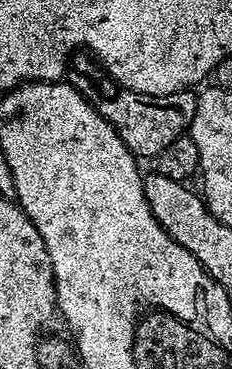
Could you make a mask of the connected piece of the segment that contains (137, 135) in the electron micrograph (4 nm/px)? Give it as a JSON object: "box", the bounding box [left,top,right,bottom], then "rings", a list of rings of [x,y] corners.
{"box":[66,52,197,159],"rings":[[[84,52],[72,55],[66,67],[66,81],[69,86],[79,90],[86,101],[111,126],[115,126],[126,148],[131,154],[135,154],[137,159],[155,159],[156,154],[162,152],[162,148],[166,148],[174,139],[181,137],[192,125],[197,95],[191,89],[166,96],[150,96],[127,90],[125,86],[113,82],[107,73]]]}

